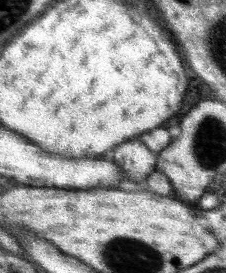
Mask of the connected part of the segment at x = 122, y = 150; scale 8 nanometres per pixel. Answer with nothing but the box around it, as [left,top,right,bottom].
[112,139,157,179]

